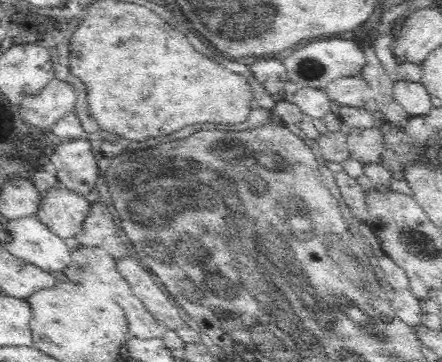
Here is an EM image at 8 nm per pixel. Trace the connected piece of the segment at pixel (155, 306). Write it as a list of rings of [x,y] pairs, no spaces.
[[[133,257],[117,259],[117,269],[131,285],[133,295],[143,301],[143,305],[157,321],[161,321],[169,329],[178,329],[186,322],[181,319],[179,308],[175,307],[175,303],[173,305],[172,297],[157,281],[155,275],[145,271],[141,265],[140,261]]]

